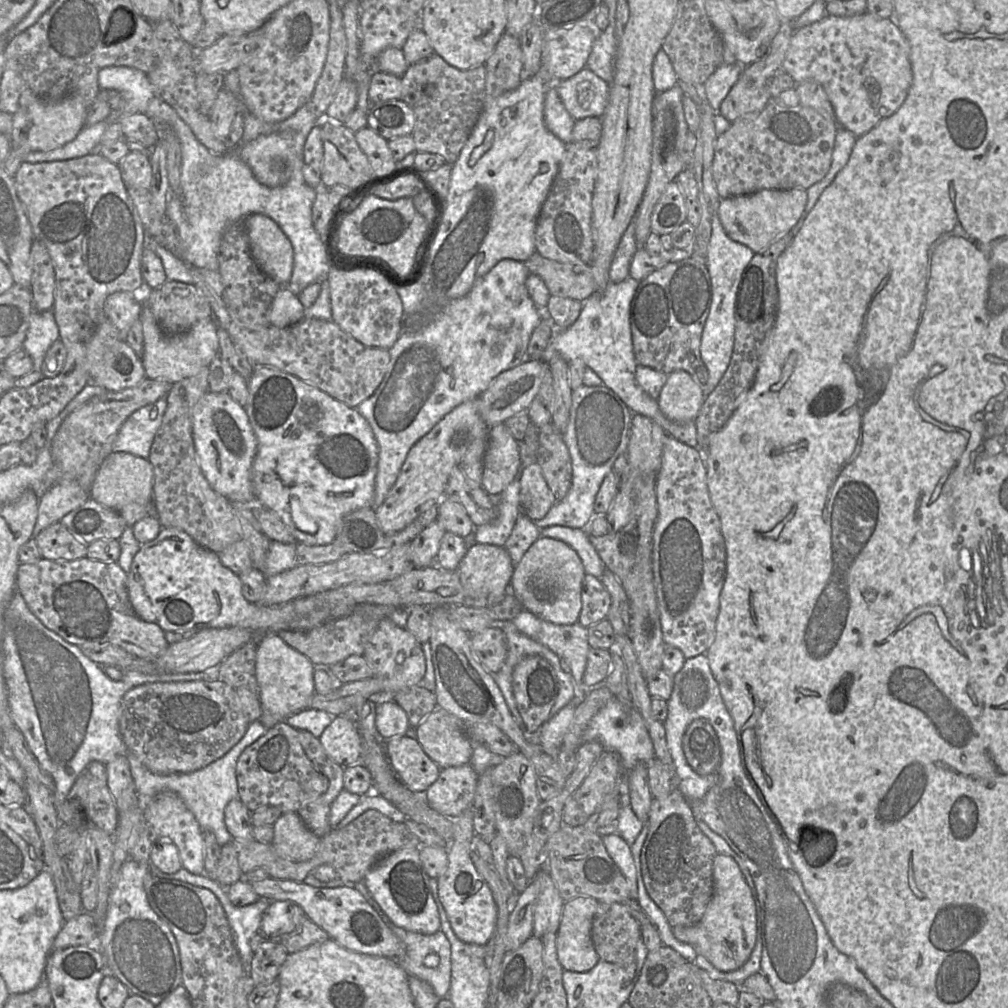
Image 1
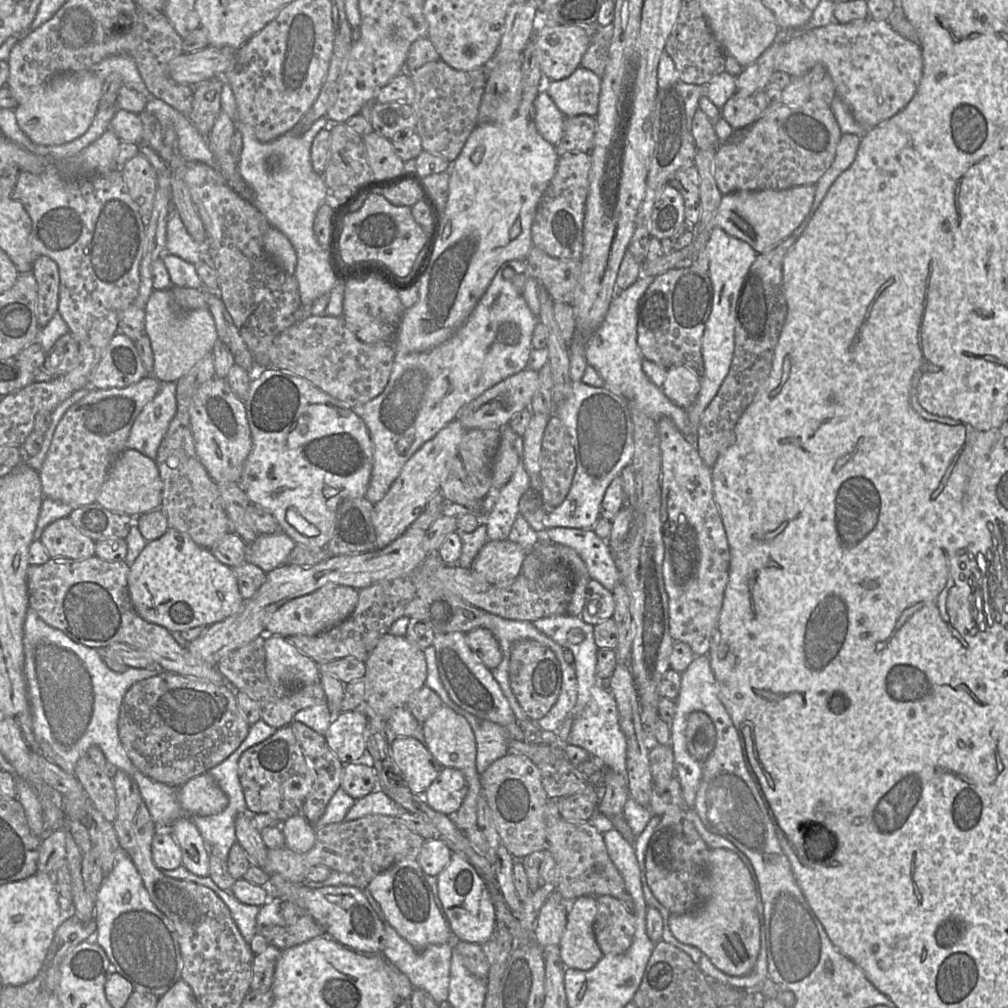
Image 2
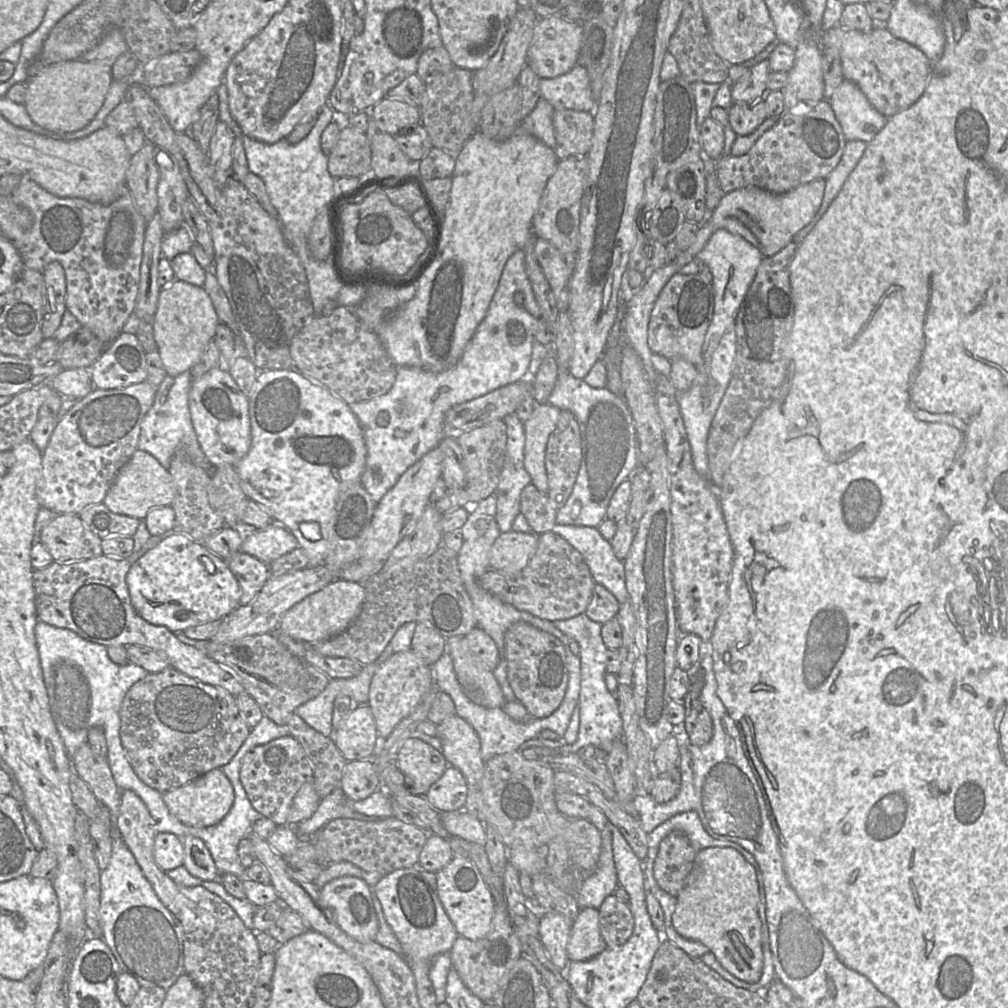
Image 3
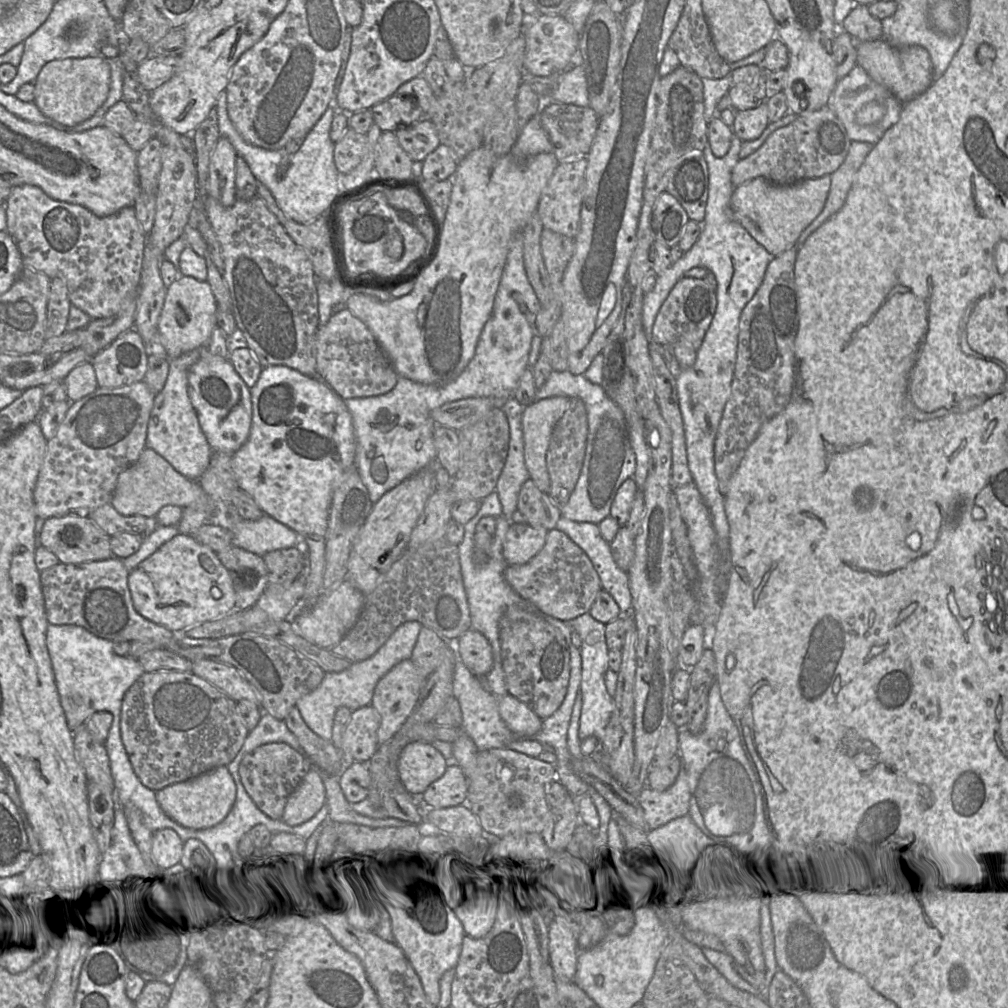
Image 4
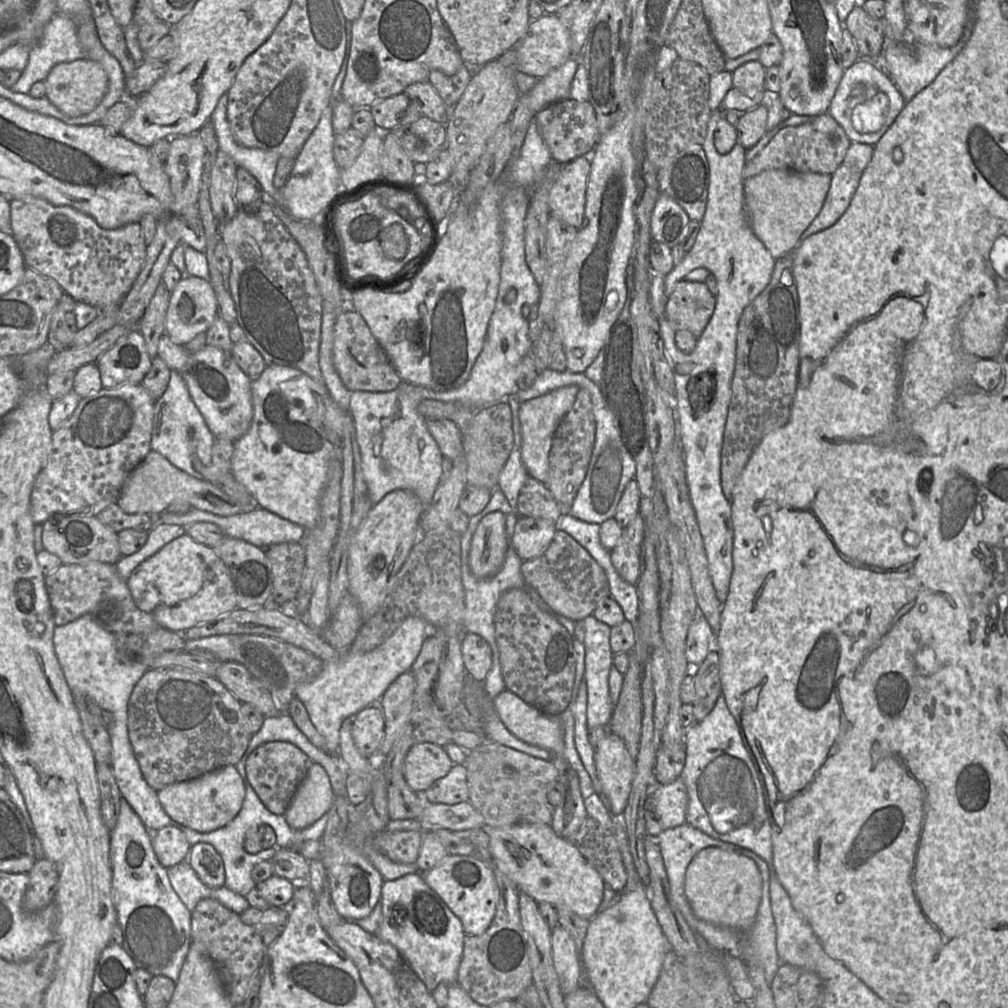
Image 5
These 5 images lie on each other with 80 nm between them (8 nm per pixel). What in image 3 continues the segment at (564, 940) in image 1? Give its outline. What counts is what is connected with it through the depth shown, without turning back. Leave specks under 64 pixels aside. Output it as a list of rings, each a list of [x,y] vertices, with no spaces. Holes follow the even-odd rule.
[[[583,908],[573,921],[567,955],[570,961],[587,961],[606,948],[599,929],[599,911],[594,908]]]

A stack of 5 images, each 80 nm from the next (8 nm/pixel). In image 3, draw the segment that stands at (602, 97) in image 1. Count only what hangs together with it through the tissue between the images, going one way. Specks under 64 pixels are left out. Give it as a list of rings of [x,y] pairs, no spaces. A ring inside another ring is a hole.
[[[576,65],[569,72],[555,78],[540,78],[540,96],[555,110],[594,112],[590,79],[585,67]]]

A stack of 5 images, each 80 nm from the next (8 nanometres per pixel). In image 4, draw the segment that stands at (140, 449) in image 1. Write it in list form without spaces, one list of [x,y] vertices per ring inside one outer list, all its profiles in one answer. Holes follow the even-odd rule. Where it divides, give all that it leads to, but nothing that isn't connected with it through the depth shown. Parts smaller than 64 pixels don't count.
[[[197,348],[170,360],[165,386],[154,399],[146,437],[146,448],[157,452],[177,472],[195,481],[200,479],[209,467],[214,452],[199,425],[198,416],[188,392],[188,372],[199,359],[200,348]]]

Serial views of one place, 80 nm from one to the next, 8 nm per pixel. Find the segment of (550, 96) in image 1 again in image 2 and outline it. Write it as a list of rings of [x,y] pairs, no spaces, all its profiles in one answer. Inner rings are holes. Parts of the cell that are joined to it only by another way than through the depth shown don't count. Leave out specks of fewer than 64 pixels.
[[[543,87],[534,101],[534,108],[537,131],[546,141],[556,147],[563,136],[565,115]]]

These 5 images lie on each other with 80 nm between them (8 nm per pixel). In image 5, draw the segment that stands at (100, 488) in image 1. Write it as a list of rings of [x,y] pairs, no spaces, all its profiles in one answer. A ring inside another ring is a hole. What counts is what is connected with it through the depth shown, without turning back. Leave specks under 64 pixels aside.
[[[151,449],[144,460],[126,477],[116,504],[126,514],[160,514],[173,503],[188,503],[192,508],[219,516],[229,516],[245,512],[235,499],[225,494],[215,484],[196,479],[178,469],[167,458]]]

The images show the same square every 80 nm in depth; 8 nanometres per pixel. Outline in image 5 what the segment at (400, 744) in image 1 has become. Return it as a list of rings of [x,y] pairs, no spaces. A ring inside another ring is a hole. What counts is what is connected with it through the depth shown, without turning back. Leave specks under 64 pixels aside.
[[[420,742],[408,751],[403,774],[410,789],[422,795],[437,779],[447,775],[453,765],[444,747]]]

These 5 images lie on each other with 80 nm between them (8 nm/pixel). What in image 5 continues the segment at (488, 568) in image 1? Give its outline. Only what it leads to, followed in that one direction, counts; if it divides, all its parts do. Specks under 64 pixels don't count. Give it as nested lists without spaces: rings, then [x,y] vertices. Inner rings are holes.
[[[523,516],[515,524],[511,545],[522,561],[528,561],[549,546],[556,530],[549,520]]]

